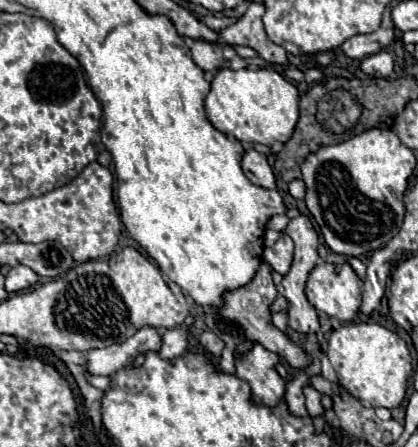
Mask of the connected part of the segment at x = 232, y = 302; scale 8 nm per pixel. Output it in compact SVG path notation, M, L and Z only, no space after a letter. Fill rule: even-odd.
M262 264L250 284L224 294L224 306L222 308L210 308L210 306L204 308L208 328L226 342L226 348L222 352L222 358L216 364L216 370L218 372L234 374L234 348L242 340L256 340L256 342L260 342L264 348L268 348L268 350L284 356L292 368L304 368L304 366L308 366L312 362L308 354L304 354L292 340L288 340L278 328L274 328L270 324L272 322L270 320L270 304L276 298L276 294L278 292L276 292L276 286L272 282L270 268L266 264Z

